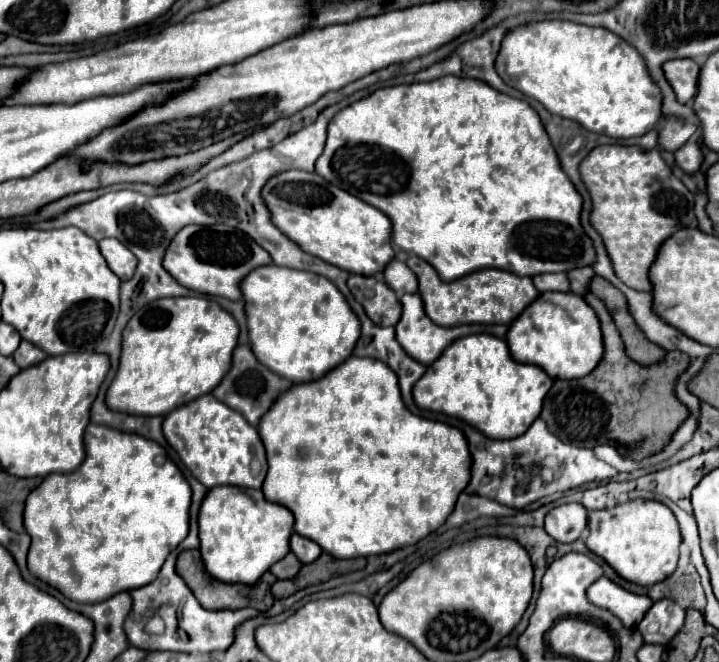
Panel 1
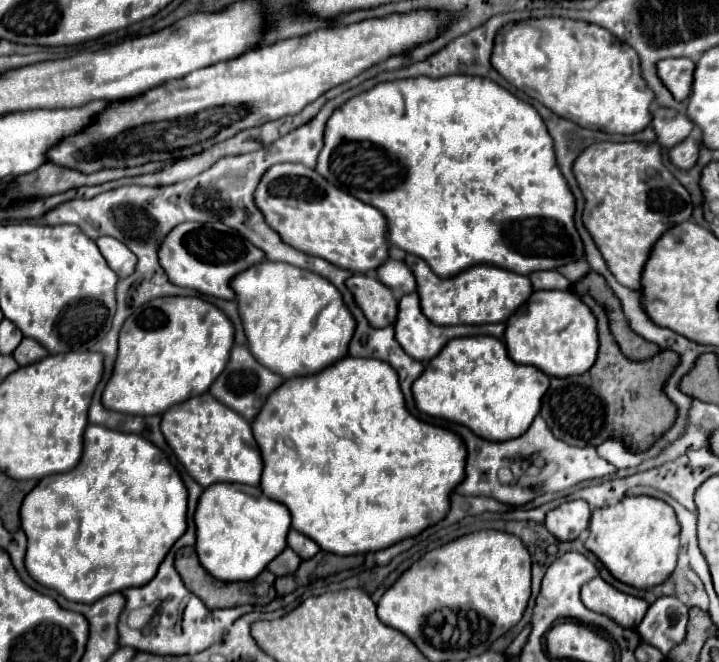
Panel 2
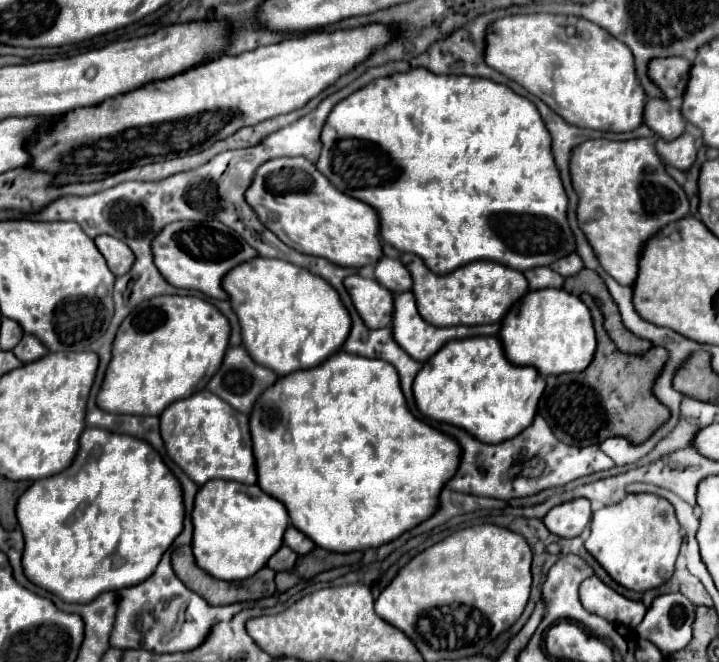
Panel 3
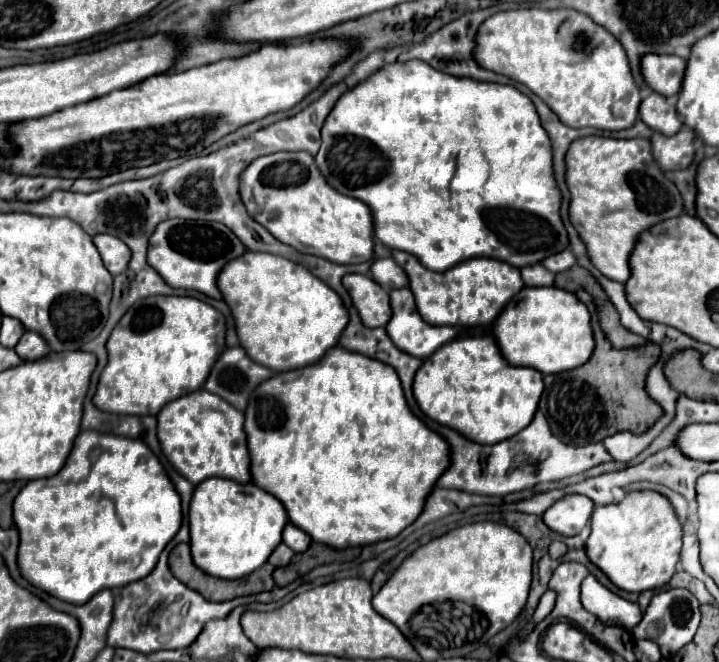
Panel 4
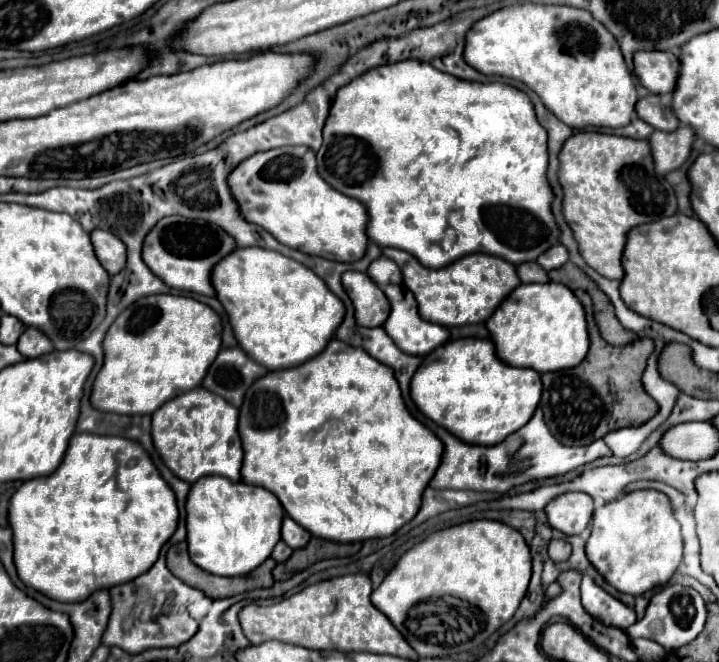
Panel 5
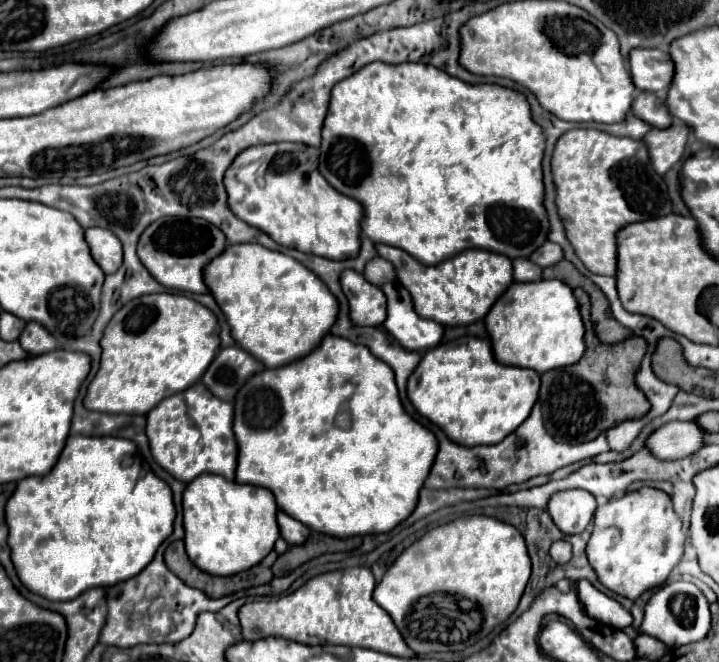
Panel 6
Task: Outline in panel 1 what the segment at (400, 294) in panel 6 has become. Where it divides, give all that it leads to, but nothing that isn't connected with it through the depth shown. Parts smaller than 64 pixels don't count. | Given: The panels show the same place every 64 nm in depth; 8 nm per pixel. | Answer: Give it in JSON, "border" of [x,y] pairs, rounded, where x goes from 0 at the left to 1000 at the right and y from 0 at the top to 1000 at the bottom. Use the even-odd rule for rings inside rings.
{"border":[[[562,444],[556,450],[559,456],[559,480],[551,489],[551,514],[556,517],[556,523],[562,523],[562,529],[567,529],[567,538],[573,538],[576,544],[587,547],[587,550],[598,550],[604,547],[615,529],[620,523],[626,523],[634,511],[651,508],[651,505],[662,505],[662,502],[673,502],[673,495],[679,489],[643,489],[643,492],[609,492],[604,489],[587,462],[587,450],[581,444]]]}

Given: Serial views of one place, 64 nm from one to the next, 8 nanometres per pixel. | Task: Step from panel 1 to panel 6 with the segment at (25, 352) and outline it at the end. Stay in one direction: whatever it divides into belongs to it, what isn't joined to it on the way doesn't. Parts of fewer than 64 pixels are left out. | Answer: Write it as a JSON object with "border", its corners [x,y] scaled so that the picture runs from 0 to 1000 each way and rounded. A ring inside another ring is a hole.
{"border":[[[39,486],[28,505],[28,520],[42,535],[61,535],[78,526],[78,511],[72,511],[72,505],[67,505],[53,486]]]}

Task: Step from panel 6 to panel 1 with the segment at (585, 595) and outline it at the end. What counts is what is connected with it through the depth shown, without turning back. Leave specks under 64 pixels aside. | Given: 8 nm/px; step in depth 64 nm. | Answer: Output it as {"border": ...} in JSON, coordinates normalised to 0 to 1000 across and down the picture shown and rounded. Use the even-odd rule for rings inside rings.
{"border":[[[843,870],[832,873],[821,888],[818,888],[818,906],[826,915],[834,915],[840,921],[851,921],[862,940],[868,940],[871,949],[885,949],[901,918],[907,915],[907,906],[901,900],[879,897],[862,885],[857,885],[851,876]]]}

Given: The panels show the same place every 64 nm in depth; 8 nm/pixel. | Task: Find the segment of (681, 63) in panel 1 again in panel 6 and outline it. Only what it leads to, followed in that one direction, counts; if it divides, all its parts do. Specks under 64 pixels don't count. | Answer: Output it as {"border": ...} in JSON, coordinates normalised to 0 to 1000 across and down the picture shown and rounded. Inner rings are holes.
{"border":[[[885,73],[873,85],[876,115],[887,136],[915,139],[929,136],[935,124],[935,91],[929,79],[915,73]]]}

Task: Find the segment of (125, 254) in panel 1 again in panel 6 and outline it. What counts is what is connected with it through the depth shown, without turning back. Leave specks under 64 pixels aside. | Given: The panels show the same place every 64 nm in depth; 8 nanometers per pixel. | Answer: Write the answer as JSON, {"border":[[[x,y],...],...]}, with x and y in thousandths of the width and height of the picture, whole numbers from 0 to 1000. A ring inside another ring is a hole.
{"border":[[[122,344],[117,360],[125,372],[125,384],[131,396],[145,408],[145,414],[156,414],[170,399],[170,369],[150,344]]]}

